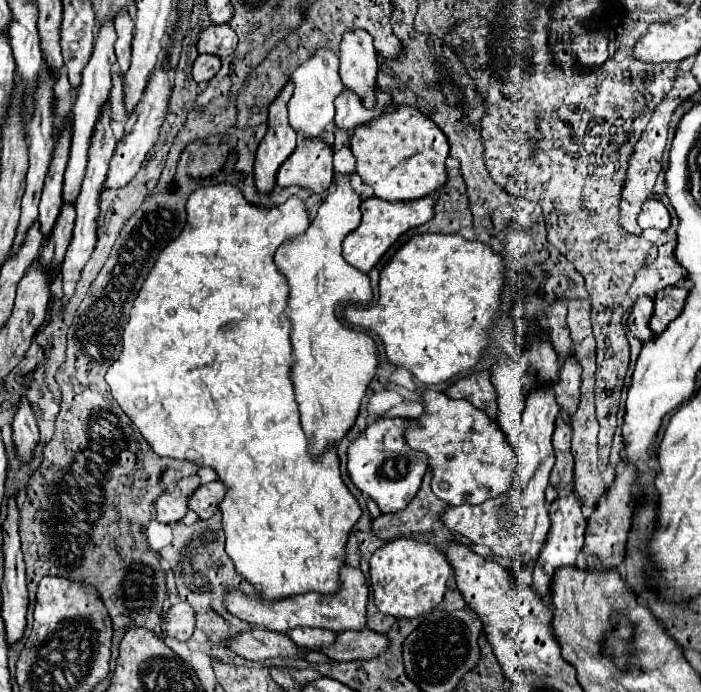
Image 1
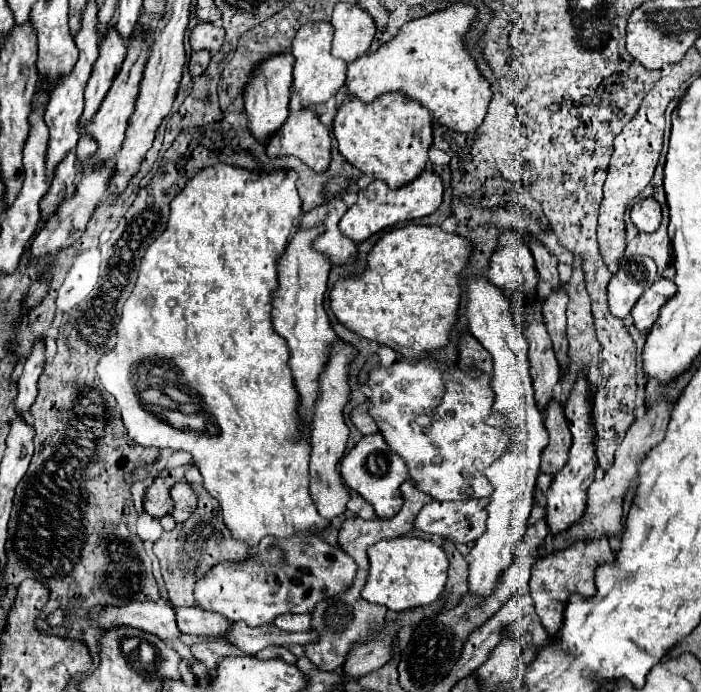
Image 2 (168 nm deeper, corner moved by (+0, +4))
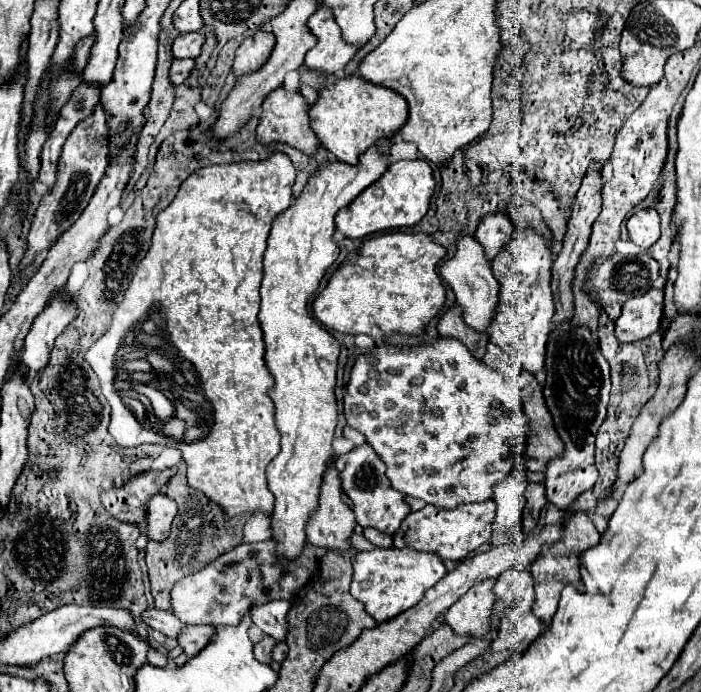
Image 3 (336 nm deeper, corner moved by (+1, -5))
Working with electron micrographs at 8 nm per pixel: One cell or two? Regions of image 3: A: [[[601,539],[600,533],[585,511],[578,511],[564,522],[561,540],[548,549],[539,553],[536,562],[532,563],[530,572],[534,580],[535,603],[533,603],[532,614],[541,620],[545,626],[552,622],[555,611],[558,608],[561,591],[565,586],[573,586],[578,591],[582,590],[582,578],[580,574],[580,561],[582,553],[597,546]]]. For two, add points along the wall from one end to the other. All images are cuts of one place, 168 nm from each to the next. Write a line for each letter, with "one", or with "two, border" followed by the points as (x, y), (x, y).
A: one

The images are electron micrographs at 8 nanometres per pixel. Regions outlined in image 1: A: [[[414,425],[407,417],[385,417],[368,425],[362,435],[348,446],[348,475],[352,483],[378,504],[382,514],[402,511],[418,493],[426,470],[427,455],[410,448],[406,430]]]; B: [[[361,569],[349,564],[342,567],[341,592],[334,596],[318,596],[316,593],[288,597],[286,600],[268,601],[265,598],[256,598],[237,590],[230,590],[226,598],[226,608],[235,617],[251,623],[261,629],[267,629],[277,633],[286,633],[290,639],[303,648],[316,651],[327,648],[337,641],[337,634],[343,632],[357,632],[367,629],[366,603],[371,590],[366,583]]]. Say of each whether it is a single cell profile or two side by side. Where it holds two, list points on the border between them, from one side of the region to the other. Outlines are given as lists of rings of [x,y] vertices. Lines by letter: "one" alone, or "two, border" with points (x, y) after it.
A: one
B: two, border (286, 633), (291, 628), (301, 626), (328, 628), (337, 633)

